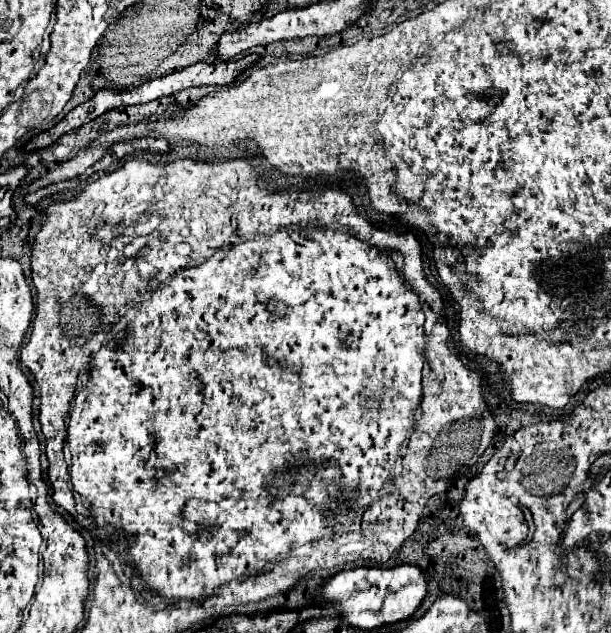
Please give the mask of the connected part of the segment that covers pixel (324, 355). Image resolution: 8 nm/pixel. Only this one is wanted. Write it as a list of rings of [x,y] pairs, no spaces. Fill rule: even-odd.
[[[131,159],[131,161],[127,161],[127,163],[125,163],[125,165],[123,165],[123,167],[121,167],[121,169],[117,169],[117,171],[113,171],[113,173],[109,173],[109,175],[101,175],[101,177],[97,177],[97,179],[95,179],[95,181],[93,181],[93,183],[89,183],[89,185],[87,185],[87,187],[85,187],[85,191],[83,191],[83,193],[79,193],[79,195],[77,195],[77,197],[73,197],[73,199],[71,199],[71,201],[55,201],[55,203],[53,203],[53,205],[51,205],[51,207],[49,207],[49,209],[47,209],[47,221],[45,221],[45,223],[43,223],[43,227],[41,227],[41,229],[39,229],[39,233],[37,233],[37,237],[35,237],[35,247],[33,247],[33,257],[31,257],[31,277],[33,277],[33,283],[35,283],[35,289],[37,289],[37,311],[35,311],[35,321],[33,321],[33,329],[31,329],[31,337],[29,337],[29,341],[27,341],[27,345],[25,345],[25,347],[23,347],[23,349],[21,349],[21,361],[23,361],[23,365],[25,365],[25,367],[29,367],[29,371],[31,371],[31,373],[33,373],[33,377],[35,377],[35,381],[37,381],[37,385],[39,385],[39,391],[41,391],[41,398],[40,398],[40,406],[39,406],[39,411],[40,411],[40,412],[39,412],[39,422],[40,422],[40,425],[41,425],[41,431],[42,431],[42,432],[43,432],[43,435],[45,435],[45,439],[47,439],[47,445],[45,445],[45,451],[47,451],[47,459],[49,459],[49,481],[51,481],[51,485],[53,485],[53,495],[51,495],[51,497],[53,497],[53,501],[55,501],[55,503],[57,503],[57,505],[61,505],[61,507],[63,507],[63,509],[65,509],[65,511],[69,511],[69,513],[71,513],[71,515],[73,515],[73,517],[79,517],[79,515],[81,515],[81,513],[77,513],[77,509],[75,509],[75,499],[73,499],[73,492],[76,492],[76,491],[77,491],[77,493],[79,493],[79,495],[81,495],[81,499],[83,499],[83,505],[85,505],[85,507],[87,507],[87,511],[89,511],[89,513],[91,513],[91,515],[93,515],[93,521],[95,521],[95,525],[97,525],[97,529],[99,529],[99,533],[101,533],[101,537],[109,537],[109,541],[111,541],[111,547],[109,547],[109,549],[111,549],[111,551],[113,551],[113,553],[115,553],[115,555],[117,555],[117,559],[119,559],[119,561],[121,561],[121,565],[123,565],[123,571],[125,571],[125,575],[127,575],[127,577],[129,577],[129,579],[131,579],[131,585],[133,585],[133,589],[135,589],[135,591],[137,591],[137,593],[139,593],[139,595],[141,595],[141,597],[143,597],[143,599],[145,599],[145,601],[149,601],[149,603],[153,603],[153,609],[155,609],[155,611],[157,611],[157,609],[165,609],[165,607],[167,607],[167,606],[168,606],[168,605],[173,605],[173,603],[175,603],[175,605],[177,605],[177,606],[178,606],[178,605],[179,605],[179,603],[180,603],[180,601],[184,601],[184,600],[187,600],[187,599],[193,599],[193,597],[199,597],[199,595],[209,595],[209,593],[213,593],[213,591],[215,591],[215,589],[217,589],[217,587],[219,587],[219,585],[221,585],[221,583],[225,583],[225,584],[224,584],[224,585],[222,585],[222,586],[220,586],[220,587],[219,587],[219,589],[218,589],[218,593],[217,593],[217,595],[218,595],[218,596],[217,596],[217,597],[220,597],[220,598],[223,598],[223,601],[224,601],[224,602],[223,602],[223,604],[224,604],[224,607],[229,607],[229,606],[232,606],[232,605],[246,605],[246,604],[248,604],[248,603],[251,603],[251,602],[259,602],[259,601],[261,601],[261,600],[264,600],[264,599],[265,599],[265,598],[267,598],[267,597],[270,597],[270,596],[273,596],[273,595],[276,595],[276,594],[280,594],[280,593],[285,593],[285,592],[287,592],[287,591],[289,591],[289,590],[290,590],[290,589],[292,589],[292,588],[293,588],[293,587],[294,587],[294,586],[295,586],[295,585],[296,585],[296,584],[297,584],[297,582],[298,582],[298,581],[299,581],[299,580],[300,580],[300,579],[302,579],[302,578],[305,578],[305,577],[311,577],[311,576],[312,576],[312,575],[313,575],[313,572],[315,572],[315,570],[316,570],[316,569],[317,569],[317,571],[319,571],[319,570],[321,570],[321,569],[322,569],[322,570],[323,570],[323,569],[330,569],[330,568],[334,568],[334,567],[343,567],[343,565],[345,565],[345,563],[349,563],[349,561],[357,561],[357,559],[369,559],[369,561],[387,561],[387,559],[389,559],[389,557],[391,557],[391,555],[393,555],[393,551],[397,551],[397,549],[399,549],[399,547],[401,547],[401,543],[403,543],[403,541],[405,541],[405,539],[407,539],[407,537],[411,537],[411,535],[413,535],[413,531],[415,531],[415,527],[417,527],[417,521],[419,521],[419,517],[421,517],[421,513],[423,513],[423,507],[425,507],[425,503],[427,503],[427,499],[429,499],[429,497],[431,497],[431,495],[435,495],[435,493],[441,493],[441,491],[445,491],[445,489],[447,489],[447,483],[439,483],[439,481],[451,481],[451,479],[455,479],[455,475],[457,475],[457,473],[459,473],[459,471],[461,471],[461,467],[467,467],[467,461],[471,461],[471,457],[477,457],[477,459],[479,459],[479,457],[481,457],[481,455],[483,455],[483,453],[479,453],[479,445],[483,445],[483,451],[485,451],[485,449],[487,449],[487,447],[489,447],[489,443],[491,443],[491,437],[493,437],[493,433],[495,433],[495,421],[493,421],[493,417],[491,417],[491,413],[489,413],[489,409],[487,409],[487,405],[485,405],[485,401],[483,401],[483,395],[481,395],[481,377],[479,377],[479,375],[477,375],[477,373],[471,373],[471,371],[469,371],[469,369],[467,369],[467,367],[465,367],[465,365],[463,365],[463,363],[461,363],[461,361],[459,361],[459,359],[457,359],[457,357],[455,357],[455,355],[451,355],[451,353],[449,353],[449,351],[447,351],[447,345],[445,345],[445,343],[447,343],[447,335],[449,335],[449,333],[447,333],[447,327],[445,327],[445,325],[443,325],[443,321],[437,321],[437,323],[435,323],[435,325],[433,325],[433,329],[431,329],[431,333],[429,333],[429,335],[423,335],[423,321],[425,321],[425,315],[423,315],[423,311],[421,311],[421,307],[423,307],[423,309],[425,309],[425,311],[427,311],[427,309],[431,309],[431,311],[437,311],[437,313],[441,313],[441,311],[443,311],[443,301],[441,301],[441,295],[439,295],[439,293],[437,293],[437,289],[433,289],[433,287],[431,287],[431,285],[429,285],[429,283],[427,283],[427,281],[425,281],[425,275],[423,275],[423,271],[421,271],[421,270],[423,270],[423,268],[422,268],[422,257],[421,257],[421,249],[419,249],[419,243],[417,243],[417,239],[416,239],[416,237],[415,237],[415,235],[411,235],[411,233],[407,233],[407,234],[396,234],[396,233],[394,233],[394,232],[391,232],[391,231],[384,231],[384,230],[380,230],[380,229],[378,229],[378,228],[376,228],[376,227],[375,227],[375,226],[374,226],[374,225],[373,225],[373,224],[372,224],[372,223],[371,223],[371,222],[370,222],[370,221],[369,221],[369,220],[367,220],[367,219],[366,219],[366,218],[365,218],[365,217],[363,217],[363,216],[361,216],[361,215],[359,215],[359,214],[358,214],[358,213],[357,213],[357,211],[355,211],[355,207],[353,207],[353,203],[351,203],[351,197],[349,197],[349,195],[347,195],[347,193],[343,193],[343,191],[335,191],[335,189],[329,189],[329,191],[325,191],[325,193],[313,193],[313,195],[307,195],[307,193],[291,193],[291,195],[285,195],[285,193],[269,193],[269,191],[267,191],[267,187],[265,187],[265,185],[263,185],[263,183],[261,183],[261,179],[259,179],[259,175],[257,175],[257,173],[255,173],[255,171],[253,171],[253,169],[251,169],[251,165],[249,165],[249,163],[247,163],[247,161],[245,161],[245,159],[231,159],[231,161],[225,161],[225,163],[215,163],[215,164],[207,164],[207,163],[197,163],[197,161],[193,161],[193,159],[179,159],[179,161],[171,161],[171,163],[167,163],[167,165],[157,165],[157,163],[147,163],[147,161],[143,161],[143,159]],[[383,251],[386,251],[386,252],[389,252],[389,251],[398,251],[398,252],[400,252],[400,253],[401,253],[401,255],[402,255],[402,256],[403,256],[403,258],[404,258],[404,267],[403,267],[403,269],[401,269],[401,277],[403,277],[403,281],[405,281],[405,283],[407,283],[407,285],[409,285],[409,287],[411,287],[411,289],[409,289],[409,287],[407,287],[407,285],[405,285],[405,283],[403,283],[403,281],[401,281],[401,277],[399,277],[399,273],[397,273],[397,269],[395,269],[395,263],[393,263],[393,261],[391,261],[391,257],[389,257],[389,253],[383,253]],[[424,365],[427,365],[427,367],[429,367],[429,371],[427,371],[427,375],[424,375],[424,377],[423,377],[423,375],[422,375],[422,370],[423,370],[423,368],[424,368]],[[77,381],[83,381],[83,385],[81,385],[81,386],[80,386],[80,385],[78,385],[78,382],[77,382]],[[420,404],[421,404],[421,411],[423,411],[423,413],[421,413],[421,419],[417,419],[417,423],[415,423],[415,409],[417,409],[417,408],[418,408],[418,407],[420,407]],[[68,419],[69,419],[69,447],[71,447],[71,455],[73,455],[73,459],[71,459],[71,465],[69,465],[69,468],[68,468],[68,471],[67,471],[67,463],[65,463],[65,457],[63,457],[63,445],[65,445],[65,439],[66,439],[66,442],[67,442],[67,421],[68,421]],[[401,443],[403,443],[403,445],[405,445],[405,447],[403,447],[403,473],[401,473],[401,475],[397,475],[397,477],[395,477],[395,479],[393,479],[393,481],[389,481],[389,485],[391,485],[391,487],[393,487],[393,491],[391,491],[391,493],[387,493],[387,495],[383,495],[383,497],[379,497],[379,489],[381,489],[381,487],[383,487],[383,485],[385,485],[385,481],[387,481],[387,479],[389,479],[389,477],[391,477],[391,475],[393,475],[393,473],[395,473],[395,469],[393,469],[393,467],[395,467],[395,461],[397,461],[397,457],[399,457],[399,447],[401,447]],[[363,507],[367,507],[367,511],[365,511],[365,513],[363,513],[363,511],[361,511],[361,509],[363,509]],[[359,523],[361,523],[361,529],[359,529],[359,531],[355,531],[355,533],[353,533],[353,531],[349,531],[349,533],[345,533],[345,535],[341,535],[341,533],[343,533],[343,531],[347,531],[347,529],[355,529],[355,527],[359,527]],[[199,541],[209,541],[209,543],[211,543],[211,545],[209,545],[209,549],[215,549],[215,551],[217,551],[217,553],[215,553],[215,555],[217,555],[217,557],[211,557],[211,555],[209,555],[209,557],[207,557],[207,559],[215,559],[215,561],[217,561],[217,563],[215,563],[215,565],[207,565],[207,567],[201,567],[201,565],[197,565],[197,563],[195,563],[195,561],[193,561],[193,559],[195,559],[195,557],[199,557]],[[285,553],[289,553],[289,554],[288,554],[288,555],[287,555],[287,556],[285,556],[285,558],[284,558],[284,567],[283,567],[283,566],[281,566],[281,569],[280,569],[280,572],[276,572],[276,571],[274,571],[274,570],[269,570],[269,571],[267,571],[267,572],[262,572],[262,573],[261,573],[261,575],[260,575],[260,574],[255,574],[255,575],[253,575],[253,573],[259,573],[259,571],[261,571],[261,569],[263,569],[263,567],[265,567],[265,563],[267,563],[267,561],[271,561],[271,559],[277,559],[277,557],[281,557],[281,555],[285,555]]]

